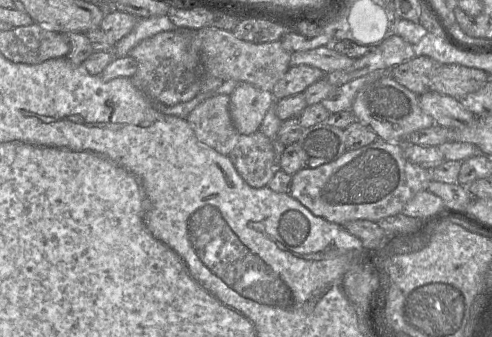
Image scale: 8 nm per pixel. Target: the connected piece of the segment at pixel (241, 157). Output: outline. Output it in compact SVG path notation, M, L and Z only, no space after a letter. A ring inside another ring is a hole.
M256 131L251 135L239 134L238 142L228 154L228 157L244 181L253 188L267 186L274 174L279 170L273 142L260 131Z

